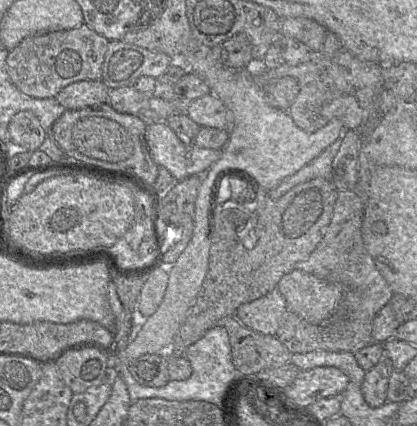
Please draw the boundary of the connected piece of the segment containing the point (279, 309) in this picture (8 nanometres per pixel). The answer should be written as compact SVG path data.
M274 288L263 297L240 305L235 315L246 327L262 334L276 336L281 319L287 311L284 296Z

